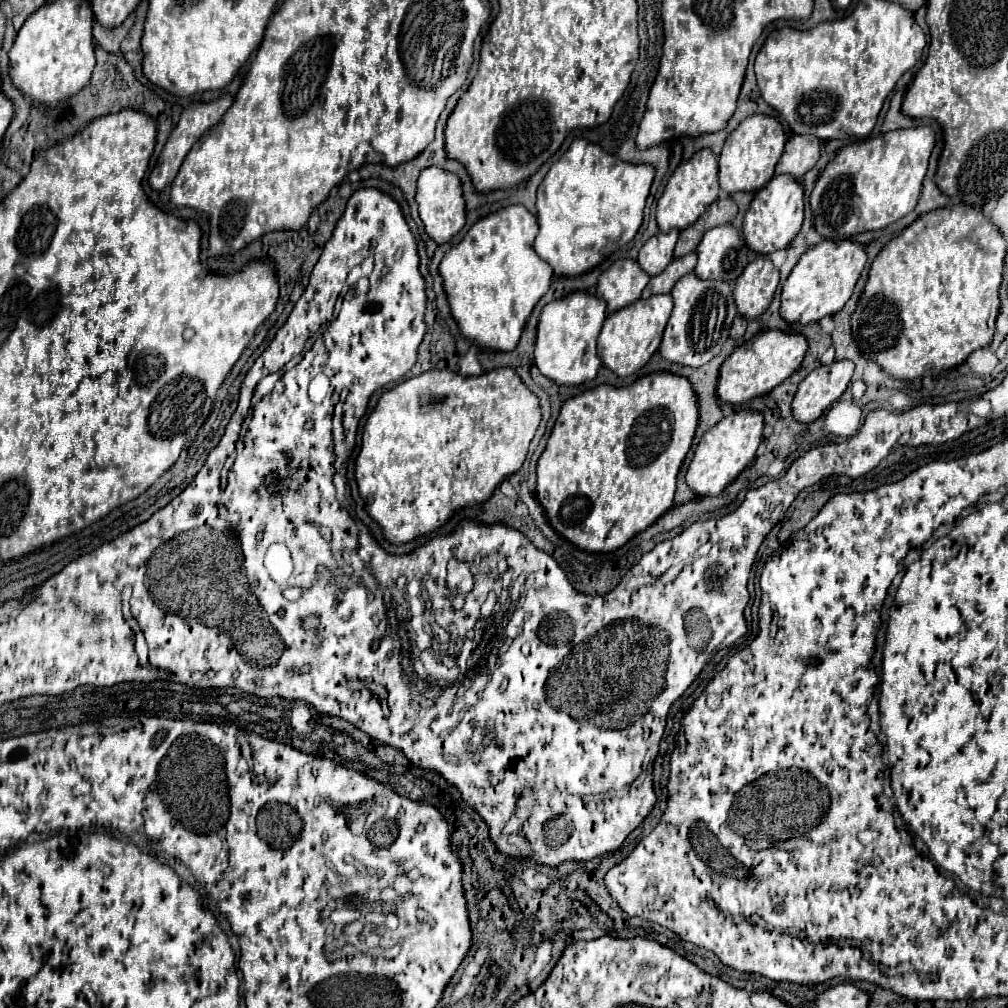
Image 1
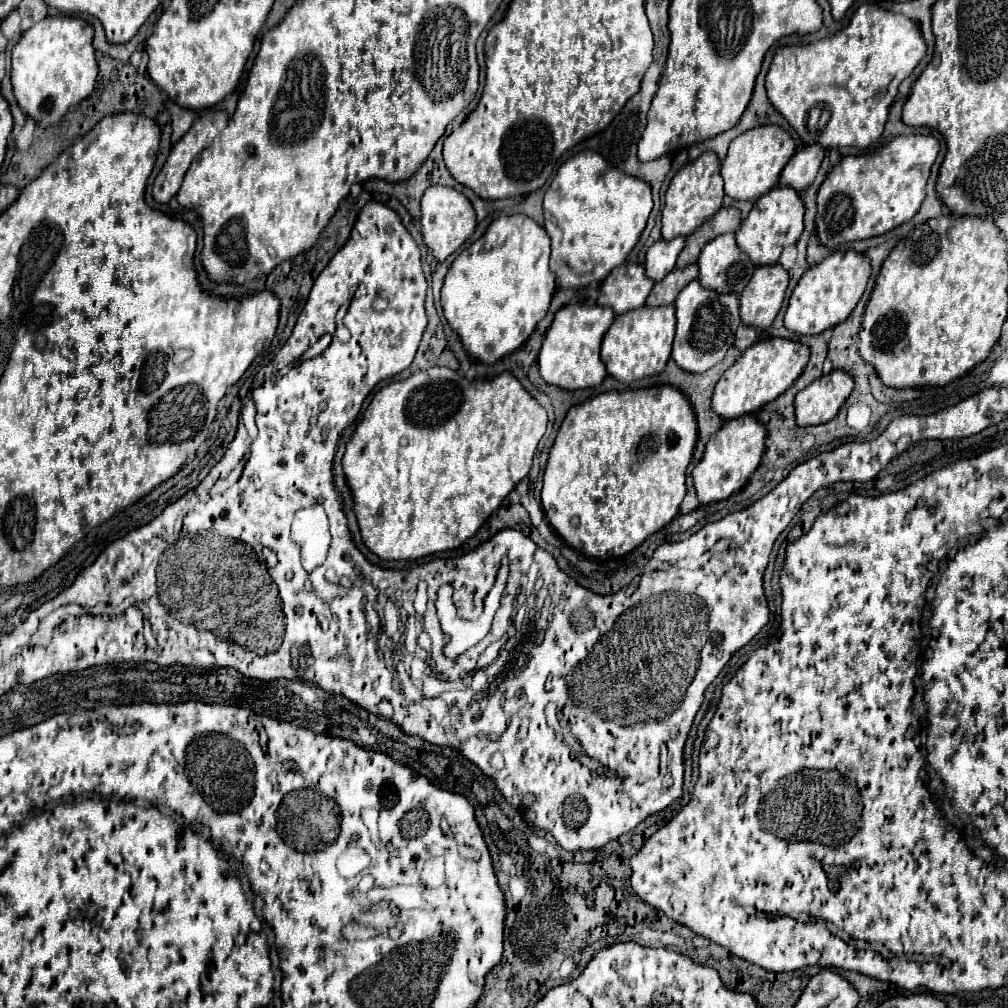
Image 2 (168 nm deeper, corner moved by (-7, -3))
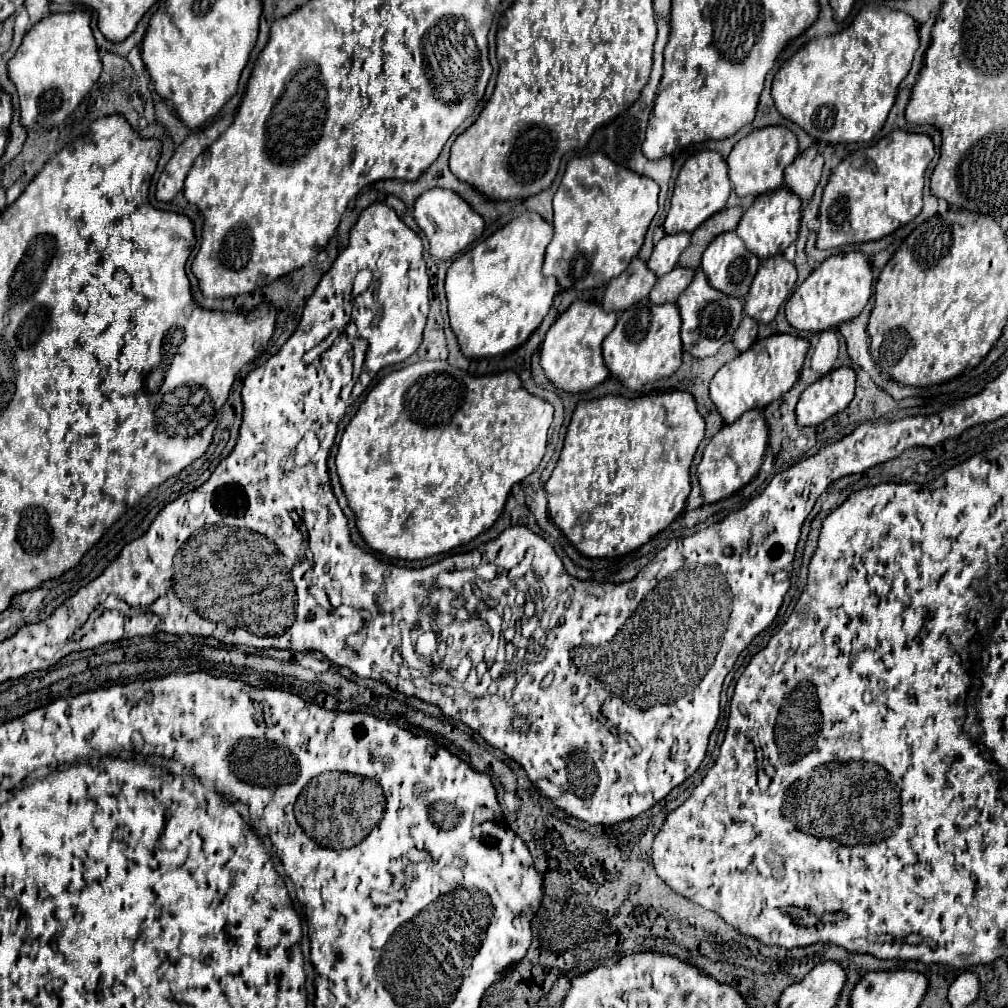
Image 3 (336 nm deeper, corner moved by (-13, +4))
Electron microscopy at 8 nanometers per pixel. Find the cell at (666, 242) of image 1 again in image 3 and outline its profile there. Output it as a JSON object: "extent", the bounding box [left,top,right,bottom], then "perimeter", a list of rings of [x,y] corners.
{"extent":[647,233,689,277],"perimeter":[[[675,233],[675,235],[665,235],[655,247],[653,247],[653,255],[647,261],[649,269],[661,277],[665,273],[669,273],[677,261],[679,255],[685,251],[685,247],[689,245],[689,233]]]}

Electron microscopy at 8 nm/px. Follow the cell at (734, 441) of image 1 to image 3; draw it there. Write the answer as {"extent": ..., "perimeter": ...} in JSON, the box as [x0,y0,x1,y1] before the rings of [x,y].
{"extent":[697,411,769,505],"perimeter":[[[747,411],[735,423],[721,427],[721,431],[705,447],[703,459],[697,465],[699,485],[707,505],[729,497],[737,489],[745,487],[757,475],[761,467],[761,459],[767,449],[767,437],[769,437],[769,431],[761,411]]]}

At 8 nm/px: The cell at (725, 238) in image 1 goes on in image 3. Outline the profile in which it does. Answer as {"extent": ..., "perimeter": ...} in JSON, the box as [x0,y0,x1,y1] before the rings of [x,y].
{"extent":[701,231,759,299],"perimeter":[[[731,231],[715,237],[701,261],[701,269],[715,289],[739,299],[745,299],[757,267],[759,257],[747,251],[737,233]]]}

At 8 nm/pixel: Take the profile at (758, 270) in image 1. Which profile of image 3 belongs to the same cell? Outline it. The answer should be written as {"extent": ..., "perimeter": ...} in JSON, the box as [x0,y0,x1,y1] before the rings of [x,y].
{"extent":[743,255,795,323],"perimeter":[[[783,255],[763,259],[747,293],[743,311],[759,323],[771,323],[779,307],[793,291],[795,281],[795,265],[787,261]]]}

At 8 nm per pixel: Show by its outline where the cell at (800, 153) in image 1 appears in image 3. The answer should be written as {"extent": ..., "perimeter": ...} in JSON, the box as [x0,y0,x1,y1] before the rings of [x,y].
{"extent":[785,147,823,201],"perimeter":[[[809,147],[797,155],[795,163],[785,171],[785,185],[791,193],[795,193],[801,201],[811,201],[813,191],[821,179],[823,169],[823,155]]]}

